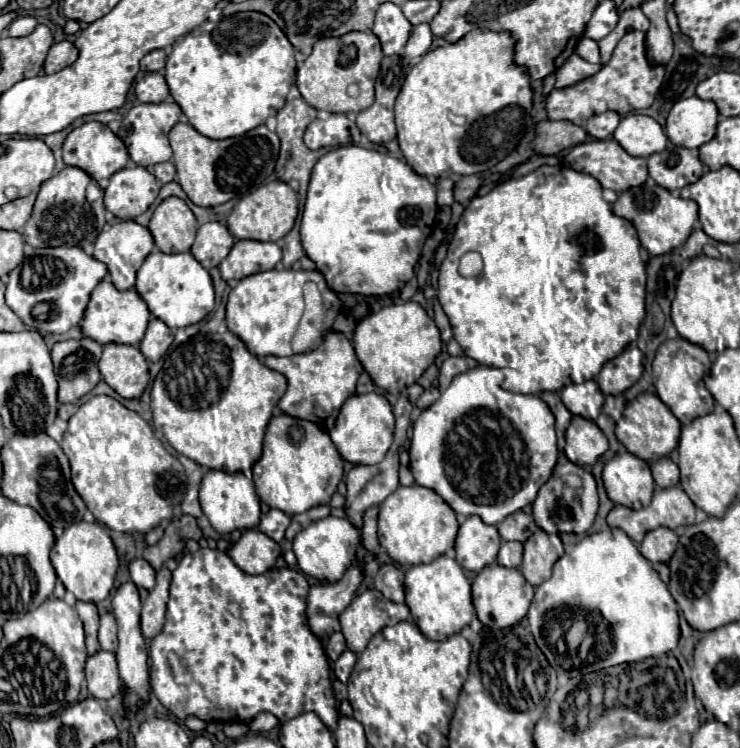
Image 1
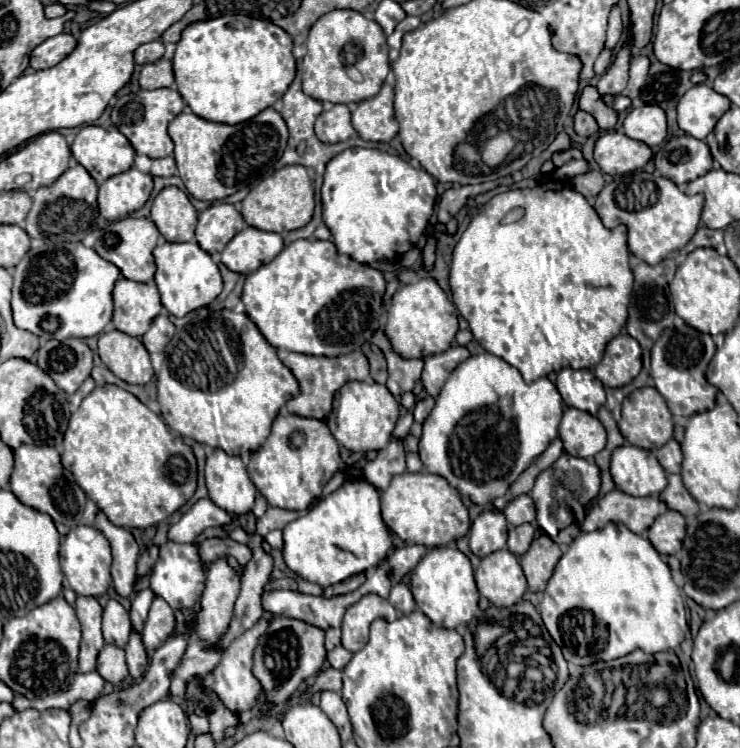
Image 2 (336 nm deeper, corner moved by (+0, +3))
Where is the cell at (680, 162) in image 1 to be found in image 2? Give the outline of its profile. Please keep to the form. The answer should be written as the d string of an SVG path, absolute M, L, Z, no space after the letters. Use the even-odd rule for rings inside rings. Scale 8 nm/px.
M684 134L668 140L654 154L654 164L662 176L684 188L690 180L712 170L712 156L706 142Z

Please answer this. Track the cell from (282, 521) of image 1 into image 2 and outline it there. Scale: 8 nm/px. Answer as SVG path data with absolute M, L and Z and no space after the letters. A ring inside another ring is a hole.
M210 498L198 500L182 518L168 530L168 538L172 542L192 542L196 534L200 534L206 528L214 526L230 526L234 520L230 514L220 510Z

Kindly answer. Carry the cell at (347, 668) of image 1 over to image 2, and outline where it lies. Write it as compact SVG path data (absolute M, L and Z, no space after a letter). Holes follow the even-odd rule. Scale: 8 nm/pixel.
M336 646L334 650L328 652L328 662L336 670L344 670L346 664L350 662L350 658L352 658L352 652L348 652L344 646Z

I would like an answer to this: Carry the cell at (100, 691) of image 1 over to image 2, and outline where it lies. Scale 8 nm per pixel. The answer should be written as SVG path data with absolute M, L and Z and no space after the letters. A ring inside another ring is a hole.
M106 644L100 654L98 654L98 662L96 662L96 672L110 684L118 686L126 676L128 676L128 668L126 668L126 660L124 660L124 650L118 646L110 646Z

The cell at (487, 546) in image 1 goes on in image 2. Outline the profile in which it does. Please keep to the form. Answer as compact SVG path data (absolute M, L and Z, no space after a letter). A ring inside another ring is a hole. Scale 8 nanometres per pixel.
M484 510L470 528L470 550L484 558L506 546L506 518L502 512Z

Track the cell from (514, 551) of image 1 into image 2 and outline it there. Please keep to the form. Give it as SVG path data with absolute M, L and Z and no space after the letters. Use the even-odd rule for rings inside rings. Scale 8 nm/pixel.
M532 524L510 526L510 530L508 530L508 544L506 544L506 548L508 548L512 554L522 556L522 554L530 548L532 538L534 538L534 526L532 526Z

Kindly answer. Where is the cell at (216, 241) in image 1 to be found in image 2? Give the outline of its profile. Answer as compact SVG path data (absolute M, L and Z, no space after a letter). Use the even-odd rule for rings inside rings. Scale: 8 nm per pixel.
M212 204L198 216L196 242L204 252L218 254L244 228L246 222L232 204Z

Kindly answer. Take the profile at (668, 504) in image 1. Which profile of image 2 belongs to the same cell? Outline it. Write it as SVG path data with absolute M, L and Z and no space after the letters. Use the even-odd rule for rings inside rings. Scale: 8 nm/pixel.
M612 490L588 510L582 530L590 532L606 526L606 522L622 522L634 534L642 534L644 530L650 528L654 518L664 514L666 510L668 510L666 502L660 500L658 496L634 498L620 490Z

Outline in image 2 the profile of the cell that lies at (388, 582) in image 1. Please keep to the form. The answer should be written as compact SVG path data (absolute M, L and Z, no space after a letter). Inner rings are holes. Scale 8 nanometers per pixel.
M402 582L390 590L388 602L390 602L398 612L402 612L402 614L410 614L410 612L416 610L416 602L414 602L414 598L412 598L412 592L410 592L410 588L408 588L406 584L402 584Z

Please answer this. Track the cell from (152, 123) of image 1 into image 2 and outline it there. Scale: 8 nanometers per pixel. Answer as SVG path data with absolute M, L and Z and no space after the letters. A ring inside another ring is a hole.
M158 88L158 90L140 90L136 94L128 94L124 100L112 108L112 122L114 126L130 140L136 154L144 154L148 158L166 158L172 156L174 144L168 136L166 128L172 118L176 118L184 110L182 96L172 88Z

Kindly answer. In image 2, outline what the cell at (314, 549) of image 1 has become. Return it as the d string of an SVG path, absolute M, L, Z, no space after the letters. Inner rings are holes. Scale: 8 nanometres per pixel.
M346 480L346 482L348 484L342 484L338 490L324 496L312 510L308 510L304 516L296 518L282 530L284 560L286 560L288 568L294 570L300 578L304 578L308 582L316 582L320 586L330 586L330 584L346 580L352 574L366 572L370 568L370 564L378 566L386 558L388 548L392 546L392 540L386 534L388 528L380 516L380 494L376 492L376 488L372 484L368 484L366 480Z

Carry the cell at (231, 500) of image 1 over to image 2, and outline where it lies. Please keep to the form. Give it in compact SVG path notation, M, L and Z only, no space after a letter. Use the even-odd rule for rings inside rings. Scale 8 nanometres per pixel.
M214 450L206 458L206 486L210 500L228 514L246 514L254 508L256 488L248 478L248 470L238 456Z

